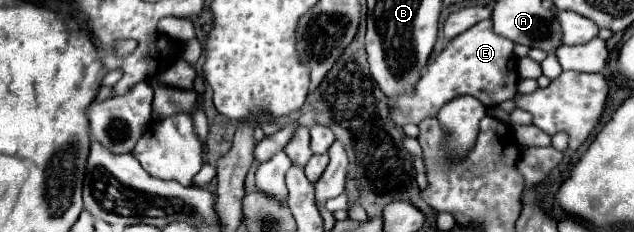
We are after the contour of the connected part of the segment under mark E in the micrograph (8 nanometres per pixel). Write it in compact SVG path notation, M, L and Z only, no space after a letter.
M491 19L479 21L477 25L449 41L449 45L435 57L435 61L427 65L413 93L403 93L401 97L387 99L389 117L399 127L407 123L419 125L423 119L435 117L445 103L461 95L477 97L485 107L493 107L507 99L513 99L517 93L515 85L519 81L513 45L513 41L493 33Z

